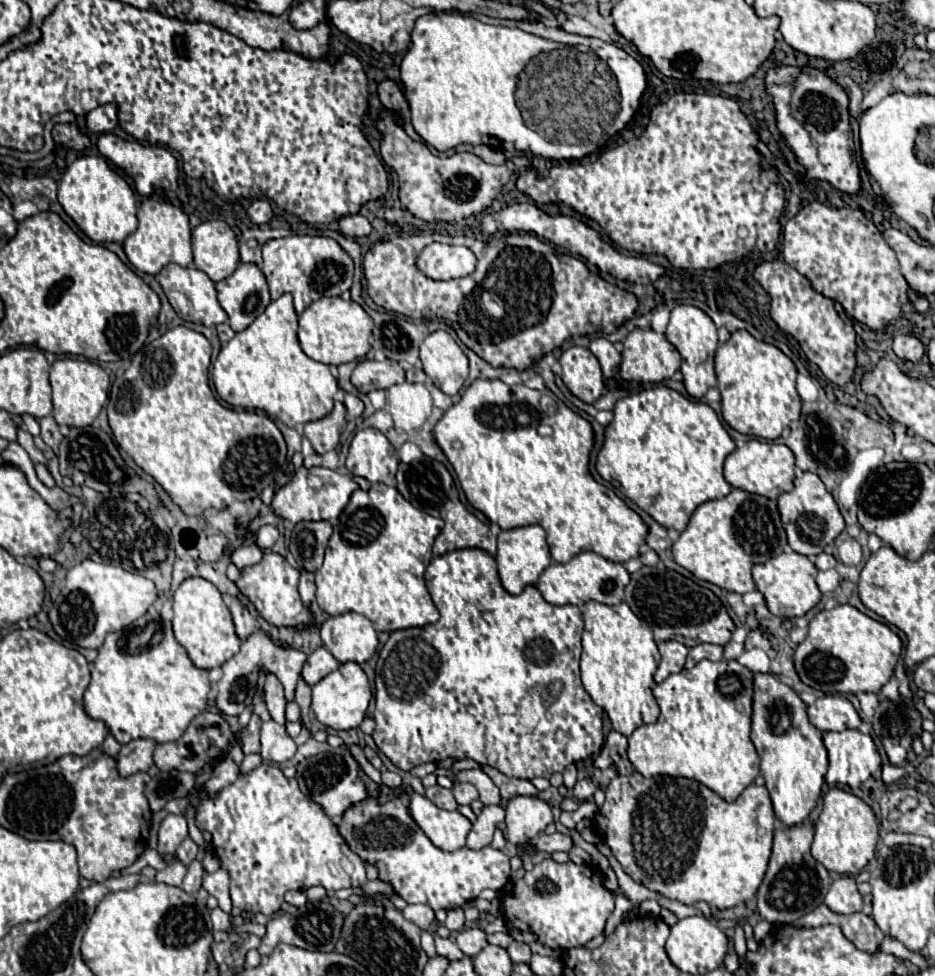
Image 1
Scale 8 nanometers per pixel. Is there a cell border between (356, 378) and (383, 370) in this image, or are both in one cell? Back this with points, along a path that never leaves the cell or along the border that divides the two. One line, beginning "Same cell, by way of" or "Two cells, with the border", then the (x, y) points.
Same cell, by way of (380, 368)

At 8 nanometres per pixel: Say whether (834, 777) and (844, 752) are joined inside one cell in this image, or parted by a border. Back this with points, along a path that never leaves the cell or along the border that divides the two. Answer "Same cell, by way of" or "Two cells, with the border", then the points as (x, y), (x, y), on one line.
Same cell, by way of (833, 777), (838, 768)

